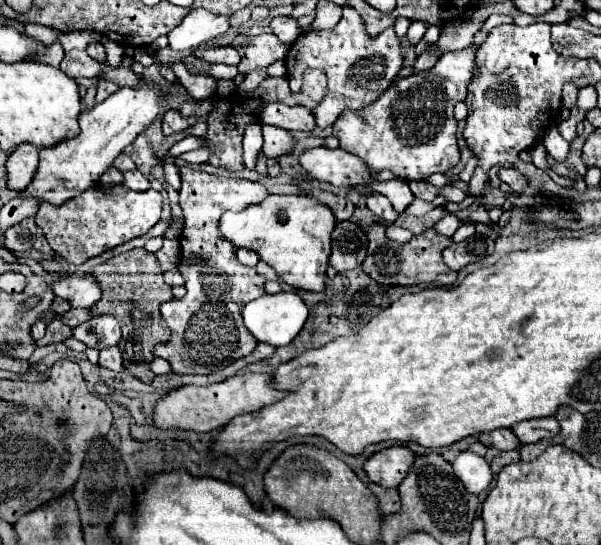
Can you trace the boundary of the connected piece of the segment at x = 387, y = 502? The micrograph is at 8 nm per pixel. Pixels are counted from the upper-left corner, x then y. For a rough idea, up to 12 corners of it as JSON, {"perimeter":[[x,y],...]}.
{"perimeter":[[369,483],[383,515],[399,511],[397,489]]}

